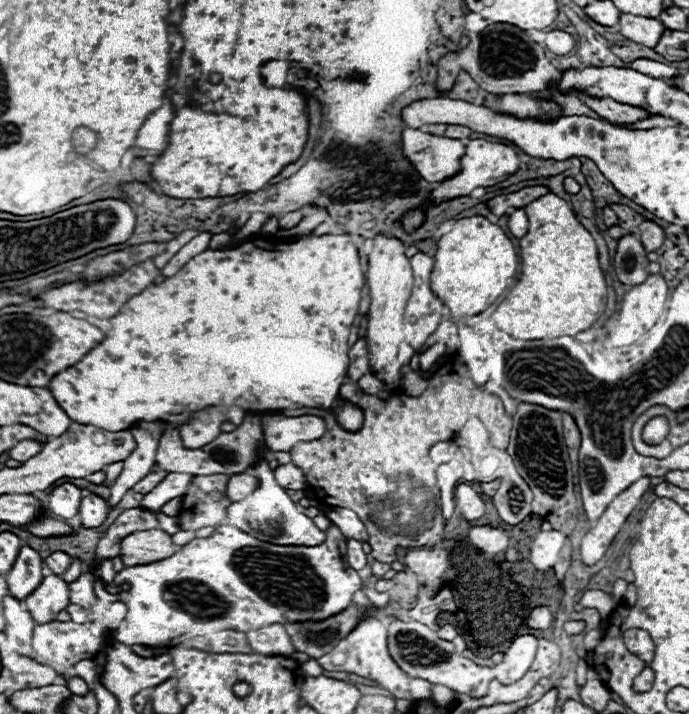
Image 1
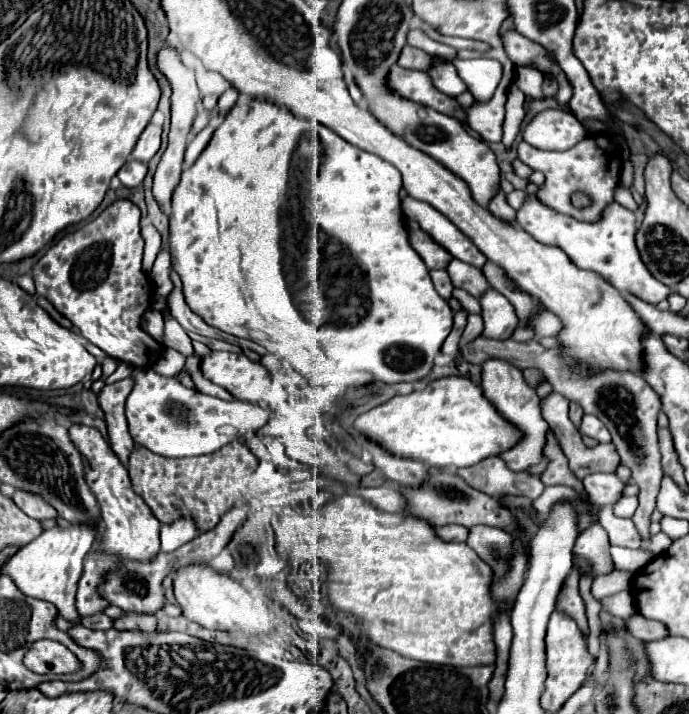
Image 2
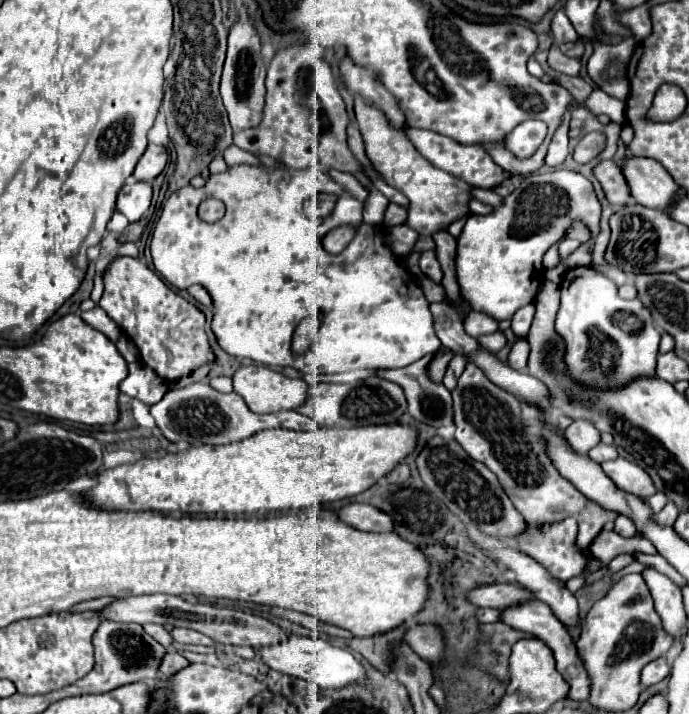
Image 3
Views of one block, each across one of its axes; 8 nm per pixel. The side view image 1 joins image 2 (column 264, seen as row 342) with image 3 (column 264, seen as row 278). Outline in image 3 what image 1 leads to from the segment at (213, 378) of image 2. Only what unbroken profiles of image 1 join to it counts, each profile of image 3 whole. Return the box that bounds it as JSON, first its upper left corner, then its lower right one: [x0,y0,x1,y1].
[232,366,310,412]

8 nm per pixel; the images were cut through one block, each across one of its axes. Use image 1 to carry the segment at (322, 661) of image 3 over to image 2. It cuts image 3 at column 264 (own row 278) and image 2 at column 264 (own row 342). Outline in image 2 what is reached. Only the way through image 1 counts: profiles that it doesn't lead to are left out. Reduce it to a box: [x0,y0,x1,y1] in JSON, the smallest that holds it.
[174,564,272,634]

